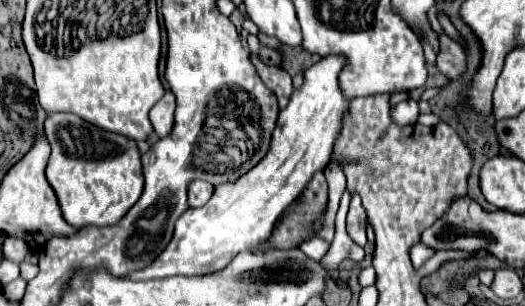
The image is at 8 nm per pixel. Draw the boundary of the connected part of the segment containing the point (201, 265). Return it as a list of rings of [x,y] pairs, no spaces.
[[[330,55],[314,63],[304,75],[304,85],[292,93],[288,107],[280,111],[276,129],[272,133],[274,135],[272,145],[266,157],[252,171],[240,177],[236,183],[218,185],[212,199],[206,205],[198,209],[188,209],[176,221],[174,237],[168,243],[168,247],[160,253],[160,257],[150,267],[142,271],[134,271],[128,277],[154,279],[154,277],[168,277],[168,275],[208,275],[210,271],[220,271],[222,267],[226,267],[240,251],[248,251],[260,245],[264,239],[268,239],[282,211],[300,195],[300,191],[306,187],[312,175],[316,171],[322,171],[330,163],[330,153],[334,149],[334,141],[340,131],[340,121],[350,105],[350,101],[342,97],[342,91],[338,87],[338,73],[342,71],[342,67],[344,67],[344,57],[340,55]]]

